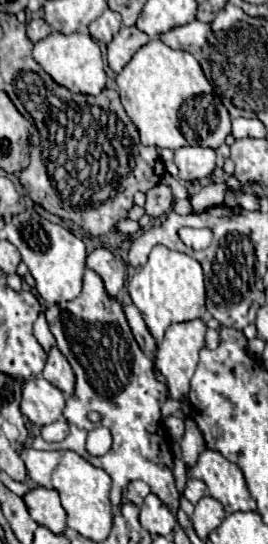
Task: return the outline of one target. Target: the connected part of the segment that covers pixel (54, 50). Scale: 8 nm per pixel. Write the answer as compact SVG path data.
M52 33L34 45L34 59L58 85L70 89L72 93L96 97L98 93L102 93L102 89L106 85L106 73L104 73L104 65L102 65L100 47L96 45L96 41L92 41L90 35Z

